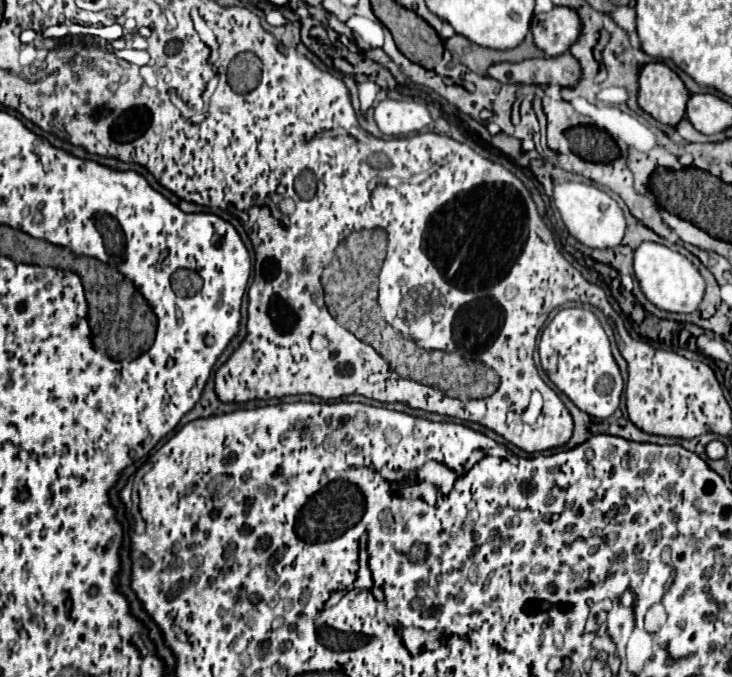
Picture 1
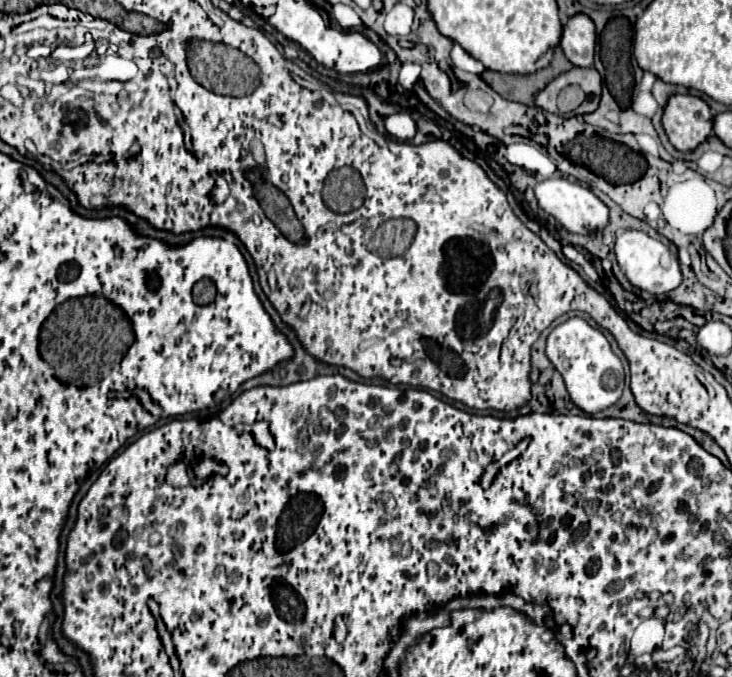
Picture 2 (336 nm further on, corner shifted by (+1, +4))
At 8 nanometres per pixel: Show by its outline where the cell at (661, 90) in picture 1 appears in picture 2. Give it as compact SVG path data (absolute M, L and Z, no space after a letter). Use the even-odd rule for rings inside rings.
M677 94L665 108L663 128L679 152L691 152L711 136L713 114L701 98Z

